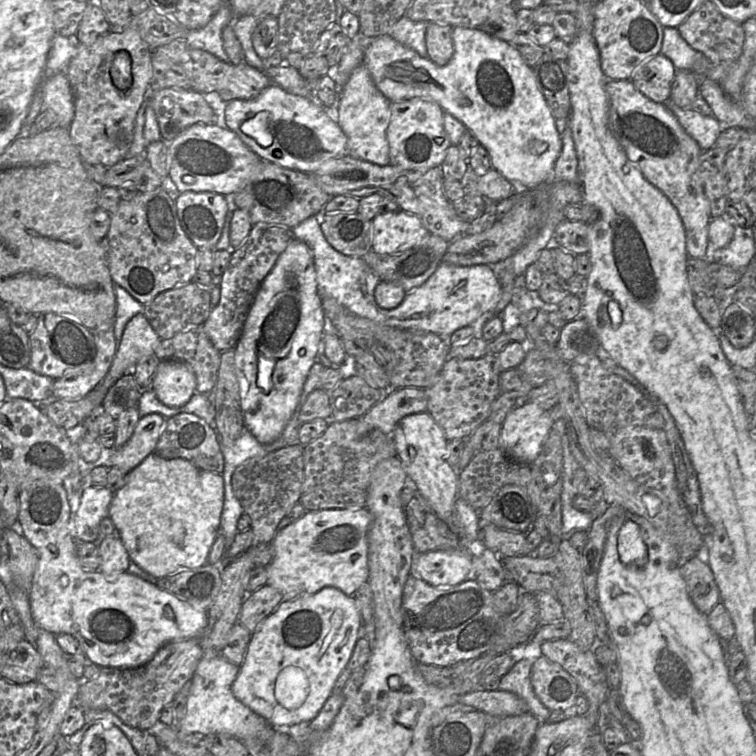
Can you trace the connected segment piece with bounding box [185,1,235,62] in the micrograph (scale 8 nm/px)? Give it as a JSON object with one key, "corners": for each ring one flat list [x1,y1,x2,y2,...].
{"corners":[[225,1,206,26,200,29,188,30,186,43,190,48,207,51,223,62,229,62,223,46,222,32,232,25,235,15,228,2]]}

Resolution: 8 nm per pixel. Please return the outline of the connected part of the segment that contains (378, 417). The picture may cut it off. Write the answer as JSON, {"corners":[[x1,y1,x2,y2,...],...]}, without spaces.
{"corners":[[402,387,389,389,389,395,358,417,358,434,380,430,392,435,397,423,405,416,426,412,427,395,423,388]]}

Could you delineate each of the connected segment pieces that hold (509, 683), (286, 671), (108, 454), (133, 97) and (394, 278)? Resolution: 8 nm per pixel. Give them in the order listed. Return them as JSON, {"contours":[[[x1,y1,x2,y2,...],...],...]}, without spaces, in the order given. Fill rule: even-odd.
{"contours":[[[519,659,513,667,500,678,499,689,516,694,523,699,530,713,540,722,545,722,551,711,538,698,531,684,531,670,534,661]],[[329,586,315,594,282,600,252,633,245,658,232,684,232,693,276,728,307,726,332,695,334,684,347,668,360,636,361,617,355,601,338,588]],[[159,413,140,417,130,439,123,446,104,452,96,462,85,464,84,475,96,466,117,466,132,470,155,451,165,422,166,418]],[[113,29,92,44,78,44,66,71,75,106,69,134,84,162,109,168,127,157,133,142,135,118,149,91,151,58,151,48,132,29],[120,50,127,51,132,61,132,85,127,91,119,90,110,74,115,54]],[[427,233,412,248,396,254,379,254,373,250,368,251,362,258,373,269,380,281,399,284,406,293,422,285,437,269,448,248,449,242,432,233]]]}

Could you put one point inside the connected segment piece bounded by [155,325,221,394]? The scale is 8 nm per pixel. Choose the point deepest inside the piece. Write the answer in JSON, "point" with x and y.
{"point":[193,346]}

